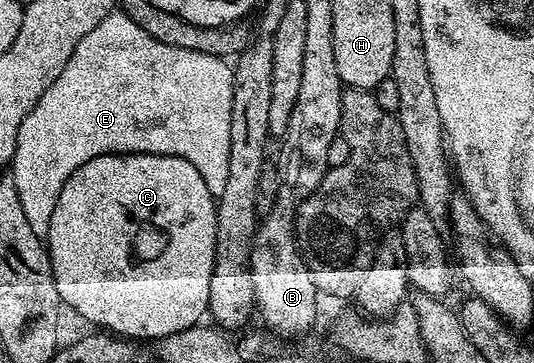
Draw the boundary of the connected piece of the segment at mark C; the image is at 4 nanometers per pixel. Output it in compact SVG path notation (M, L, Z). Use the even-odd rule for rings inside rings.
M119 152L112 156L97 156L92 158L92 162L84 162L84 166L80 166L80 170L73 172L68 182L64 182L64 190L60 190L60 198L56 198L56 210L52 210L52 226L48 226L48 234L44 237L50 253L50 265L59 301L65 307L67 304L72 311L79 312L84 319L98 324L94 326L99 329L109 330L123 338L154 342L168 334L193 328L208 312L208 282L212 282L212 266L216 254L217 217L216 197L208 190L208 182L204 182L204 178L200 178L200 170L196 170L192 162L184 162L184 158L147 152Z

